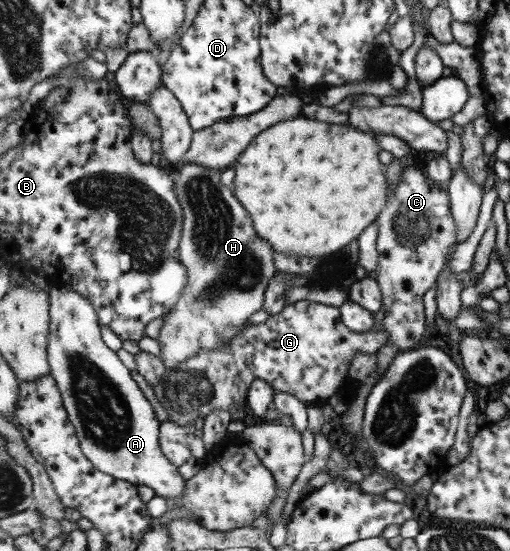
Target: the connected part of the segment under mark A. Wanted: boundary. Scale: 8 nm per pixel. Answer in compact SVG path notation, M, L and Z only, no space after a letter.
M61 285L52 294L52 322L48 340L48 359L50 374L55 378L62 396L68 417L75 425L80 437L81 448L85 456L101 469L101 472L121 480L152 488L163 498L173 499L176 506L171 512L166 511L162 516L152 518L149 529L155 525L169 524L173 520L187 519L184 510L185 478L178 475L177 465L165 456L160 445L160 424L153 410L153 404L145 398L141 388L131 376L131 370L119 360L117 351L111 350L101 338L100 316L89 298L81 296L76 289Z

